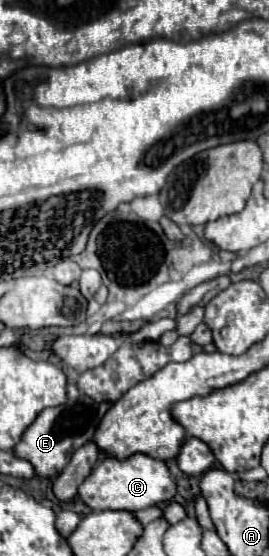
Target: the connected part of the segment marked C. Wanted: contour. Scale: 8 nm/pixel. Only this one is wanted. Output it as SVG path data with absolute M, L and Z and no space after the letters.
M135 454L121 462L115 458L103 458L89 478L79 486L79 498L93 510L145 510L163 502L173 500L177 494L177 484L167 468L167 462L155 460L145 454Z

